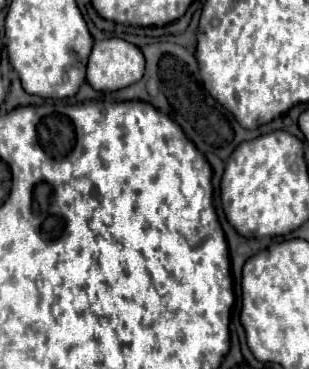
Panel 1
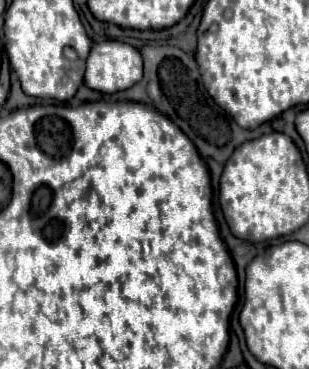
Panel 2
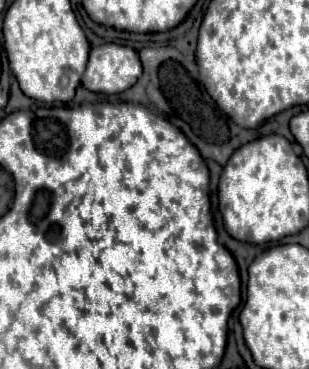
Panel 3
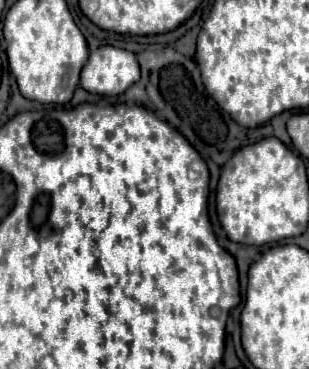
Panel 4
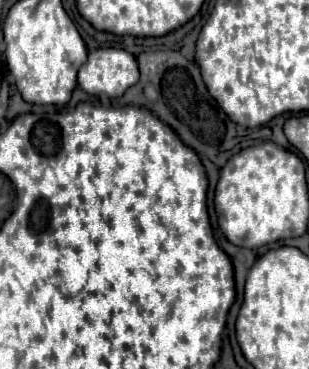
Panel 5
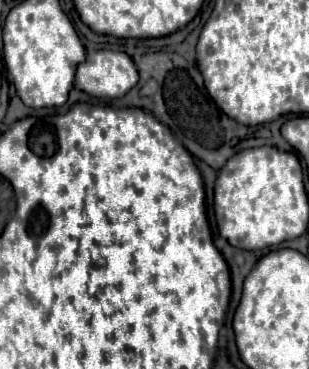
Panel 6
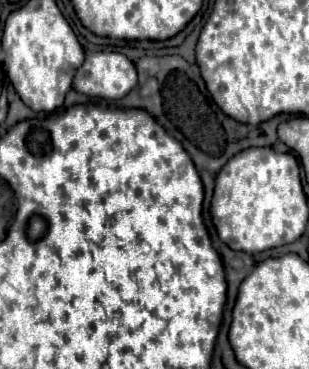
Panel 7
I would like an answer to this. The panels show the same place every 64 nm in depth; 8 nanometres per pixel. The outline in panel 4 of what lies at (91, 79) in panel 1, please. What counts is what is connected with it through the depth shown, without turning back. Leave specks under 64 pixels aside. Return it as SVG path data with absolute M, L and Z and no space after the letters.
M114 46L94 50L80 72L80 86L86 92L102 96L118 96L140 80L136 56Z

